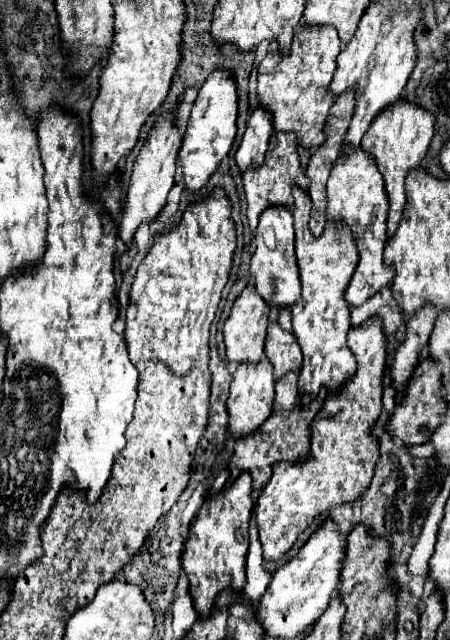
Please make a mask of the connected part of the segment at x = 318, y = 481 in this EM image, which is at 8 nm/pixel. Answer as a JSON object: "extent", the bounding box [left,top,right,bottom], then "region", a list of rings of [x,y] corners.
{"extent":[253,319,387,561],"region":[[[377,319],[351,329],[347,347],[357,359],[357,371],[339,395],[329,395],[311,423],[311,455],[297,463],[275,463],[273,475],[253,509],[259,541],[265,561],[279,561],[297,541],[297,537],[321,513],[343,503],[353,503],[371,485],[375,463],[379,459],[373,439],[373,423],[381,413],[381,379],[387,361],[387,343]]]}

